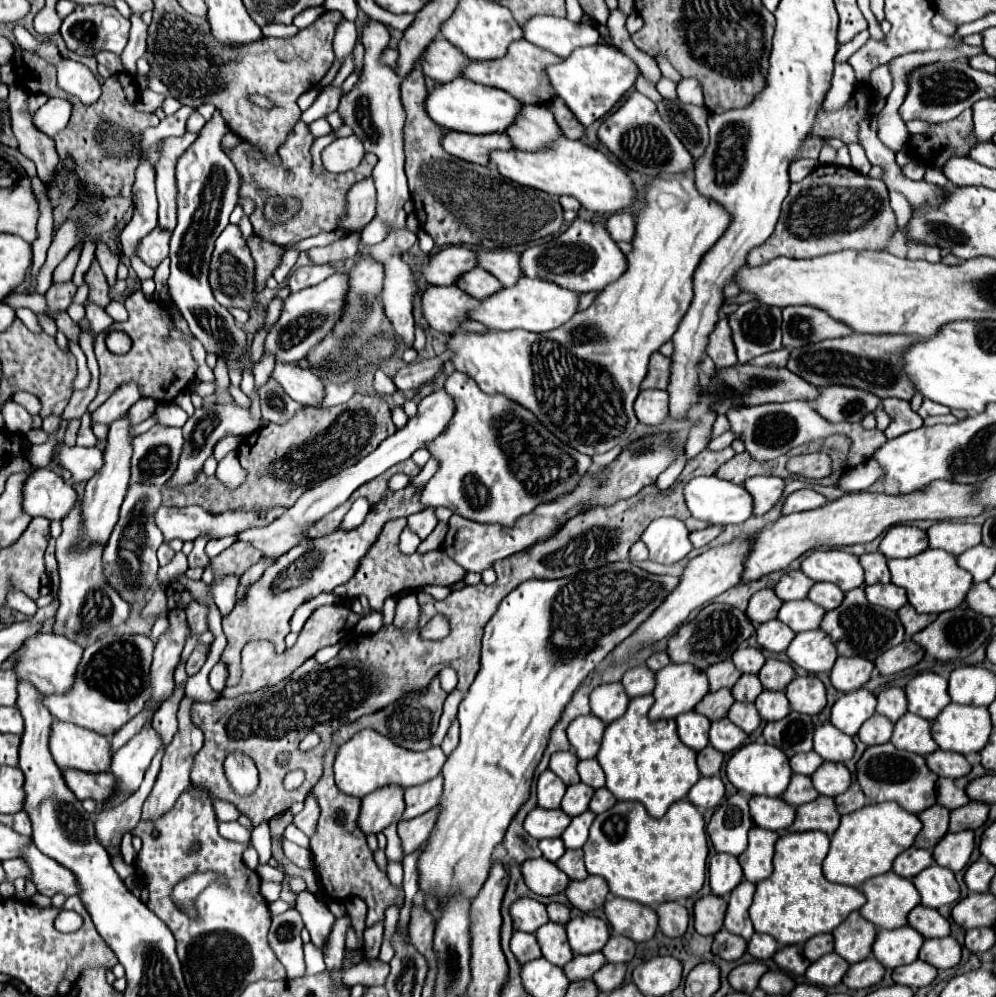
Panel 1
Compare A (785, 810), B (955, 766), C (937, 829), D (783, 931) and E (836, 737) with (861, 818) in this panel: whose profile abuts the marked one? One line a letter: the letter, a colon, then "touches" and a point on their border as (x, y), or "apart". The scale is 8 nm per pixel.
A: apart
B: apart
C: touches (919, 830)
D: touches (826, 877)
E: apart

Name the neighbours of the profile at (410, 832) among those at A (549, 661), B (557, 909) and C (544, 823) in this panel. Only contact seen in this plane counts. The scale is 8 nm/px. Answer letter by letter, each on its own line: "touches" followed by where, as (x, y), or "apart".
A: touches (433, 826)
B: apart
C: apart

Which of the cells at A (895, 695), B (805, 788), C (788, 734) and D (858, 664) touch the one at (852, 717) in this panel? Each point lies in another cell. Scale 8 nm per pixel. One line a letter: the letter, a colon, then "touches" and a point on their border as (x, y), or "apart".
A: touches (876, 704)
B: apart
C: apart
D: touches (852, 690)

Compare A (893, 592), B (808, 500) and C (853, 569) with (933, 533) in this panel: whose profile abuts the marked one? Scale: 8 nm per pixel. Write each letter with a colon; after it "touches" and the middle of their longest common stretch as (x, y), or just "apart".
A: apart
B: apart
C: apart

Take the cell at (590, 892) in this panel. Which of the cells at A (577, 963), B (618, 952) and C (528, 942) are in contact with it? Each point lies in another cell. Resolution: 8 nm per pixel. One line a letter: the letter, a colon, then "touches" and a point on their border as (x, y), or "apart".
A: apart
B: apart
C: apart

